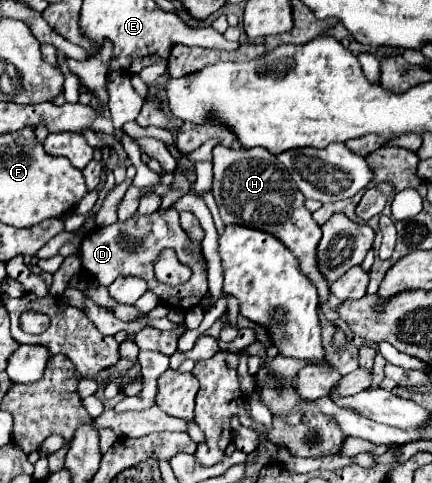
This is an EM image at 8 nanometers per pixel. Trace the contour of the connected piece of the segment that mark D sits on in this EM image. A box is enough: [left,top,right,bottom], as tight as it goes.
[82,208,208,310]

